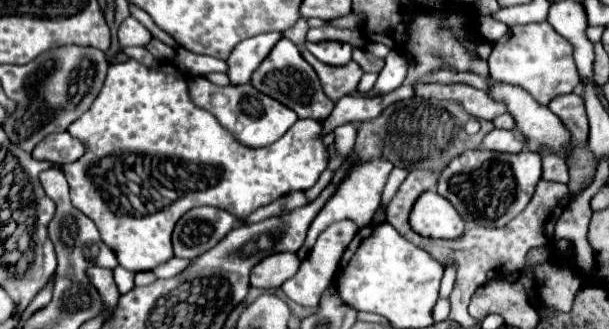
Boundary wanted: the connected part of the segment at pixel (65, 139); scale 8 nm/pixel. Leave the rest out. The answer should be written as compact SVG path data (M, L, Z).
M64 131L64 133L52 133L44 137L36 145L32 155L36 159L44 159L56 165L66 165L66 163L74 163L76 159L80 159L84 151L86 151L84 143L80 143L80 139L74 139L68 131Z

